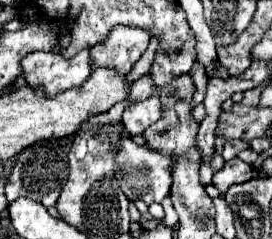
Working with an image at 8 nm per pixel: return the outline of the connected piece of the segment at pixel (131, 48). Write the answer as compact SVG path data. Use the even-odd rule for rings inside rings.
M115 26L109 36L91 48L93 68L113 66L119 72L127 74L133 64L147 50L151 32L135 26Z

